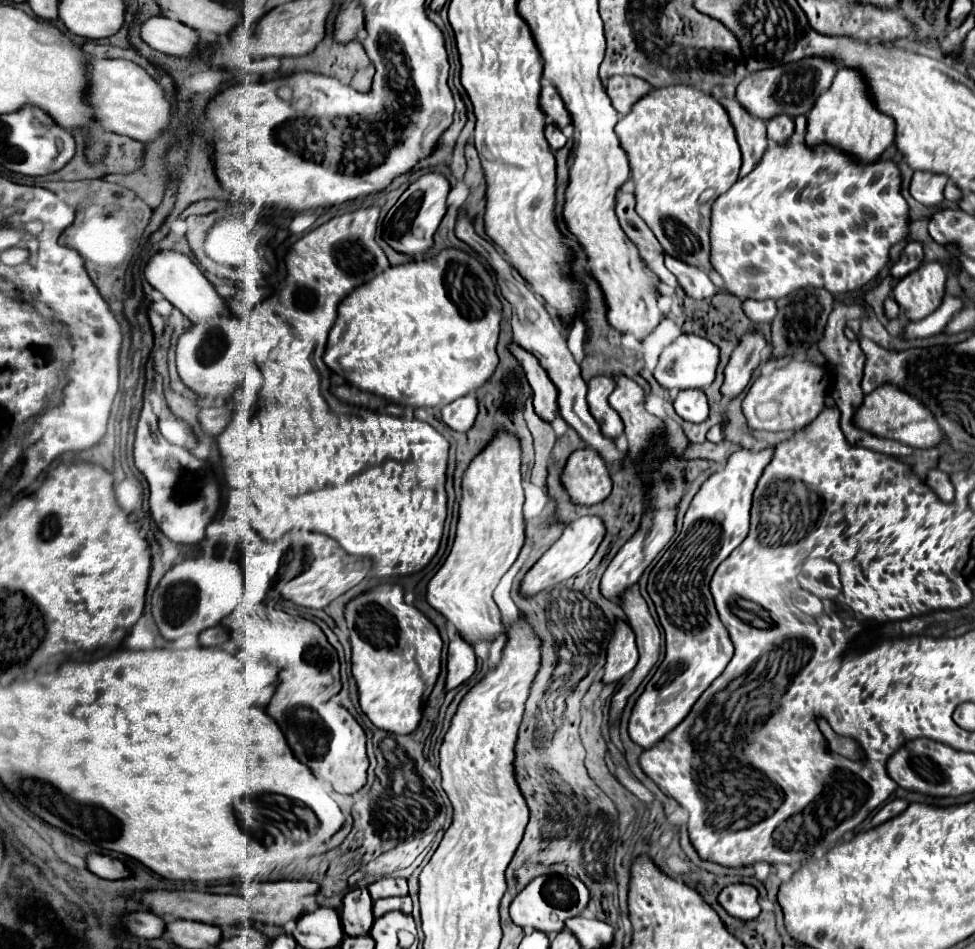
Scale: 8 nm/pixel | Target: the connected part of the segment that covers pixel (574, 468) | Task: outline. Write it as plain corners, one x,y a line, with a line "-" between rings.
592,447
576,449
564,467
562,483
570,499
578,505
594,505
608,497
612,483
608,467
600,453

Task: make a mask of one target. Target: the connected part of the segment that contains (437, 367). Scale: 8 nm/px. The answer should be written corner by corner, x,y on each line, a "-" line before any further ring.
444,249
436,259
428,261
414,261
404,263
398,267
390,267
378,277
374,277
368,285
360,285
360,289
352,291
340,305
338,305
338,317
328,333
328,345
324,353
324,363
338,375
342,375
350,385
354,385
360,391
370,391
376,395
384,395
384,399
396,403
396,405
408,405
408,407
442,407
448,405
472,391
476,391
496,369
498,355
496,355
496,341
500,331
500,319
502,319
502,305
494,293
494,281
492,275
482,267
478,255
466,255
460,249

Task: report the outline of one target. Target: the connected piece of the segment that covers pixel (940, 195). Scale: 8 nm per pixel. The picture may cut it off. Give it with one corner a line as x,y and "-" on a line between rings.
916,171
910,183
910,193
922,205
938,205
944,201
946,183
948,183
948,177
944,175

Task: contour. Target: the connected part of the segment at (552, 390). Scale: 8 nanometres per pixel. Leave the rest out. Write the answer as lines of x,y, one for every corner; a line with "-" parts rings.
514,341
508,343
508,349
512,349
512,353
516,353
516,361
524,365
524,375
534,391
536,413
550,423
558,413
556,387
552,385
552,381
548,381
548,373
544,373
544,369
536,365
536,357
532,357
532,353
524,353
524,349
520,349
520,345
516,345

